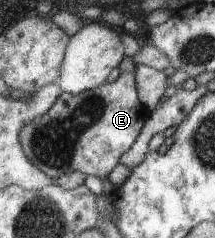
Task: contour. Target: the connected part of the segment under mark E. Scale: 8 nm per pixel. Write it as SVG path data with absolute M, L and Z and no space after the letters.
M120 74L113 83L98 86L79 94L62 92L55 104L43 117L31 121L21 134L22 146L28 158L51 178L65 175L69 171L81 171L107 179L109 172L119 164L121 154L125 154L137 142L147 122L147 107L141 102L135 87L134 74Z

